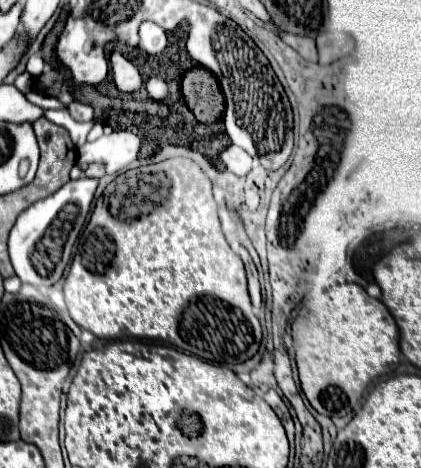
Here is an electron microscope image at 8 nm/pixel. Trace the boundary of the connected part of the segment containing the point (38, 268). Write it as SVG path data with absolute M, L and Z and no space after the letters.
M94 178L70 180L58 192L40 202L34 202L18 216L8 236L8 254L12 268L22 284L52 286L62 278L64 268L70 262L72 246L88 222L90 202L94 198L96 186L98 180Z

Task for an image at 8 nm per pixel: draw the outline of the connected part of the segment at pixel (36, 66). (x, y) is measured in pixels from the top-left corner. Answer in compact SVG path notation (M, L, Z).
M38 52L30 54L28 64L26 64L26 70L28 70L32 76L38 76L38 74L44 70L44 60L42 60L42 56L40 56Z

